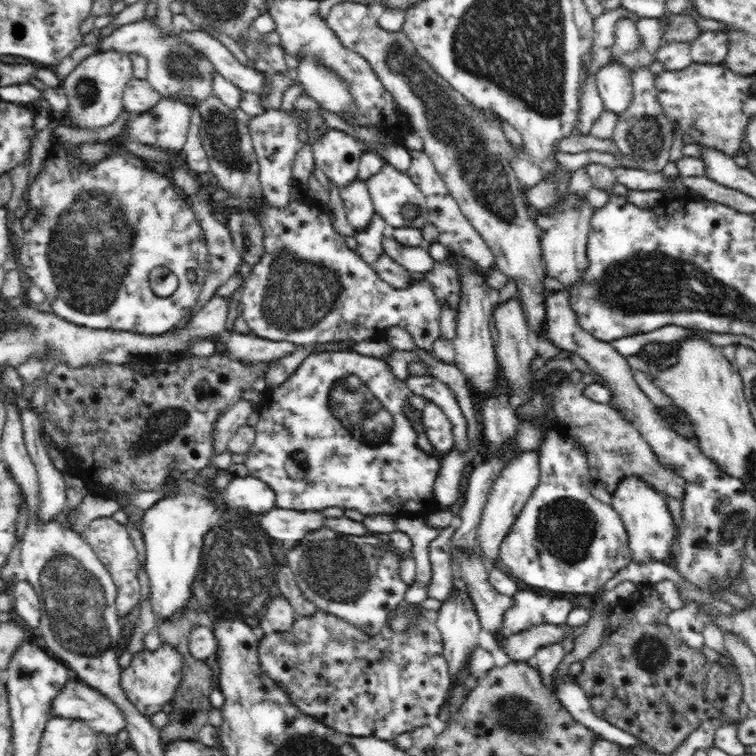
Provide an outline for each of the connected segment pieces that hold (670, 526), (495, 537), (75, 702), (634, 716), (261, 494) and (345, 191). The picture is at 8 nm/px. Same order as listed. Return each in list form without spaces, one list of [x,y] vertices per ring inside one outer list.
[[[630,475],[624,477],[617,484],[611,500],[612,508],[618,511],[628,533],[628,545],[632,549],[632,561],[637,563],[650,560],[662,561],[670,556],[671,546],[674,544],[674,538],[676,538],[676,533],[674,533],[676,530],[664,495],[660,495],[654,487],[648,485],[640,477]]]
[[[524,451],[512,457],[496,477],[484,505],[481,521],[477,530],[477,546],[480,547],[486,564],[492,566],[499,555],[502,539],[510,532],[514,521],[524,503],[531,497],[532,491],[540,482],[539,454],[537,451]]]
[[[69,681],[54,698],[53,717],[80,720],[96,732],[117,735],[126,728],[124,712],[99,690]]]
[[[640,586],[626,599],[610,610],[605,620],[600,646],[582,660],[582,672],[575,676],[576,683],[586,694],[592,711],[600,719],[636,736],[659,753],[671,753],[699,725],[708,719],[722,719],[734,723],[740,717],[739,704],[743,688],[738,674],[718,664],[707,651],[696,651],[684,645],[668,627],[668,606],[661,602],[653,586]]]
[[[252,475],[233,476],[225,489],[216,494],[216,500],[221,504],[226,502],[226,508],[246,508],[256,514],[277,506],[274,489]]]
[[[360,179],[350,182],[348,186],[340,188],[340,197],[344,201],[344,211],[350,224],[356,232],[364,230],[370,226],[372,216],[375,214],[375,208],[367,188],[367,182]]]

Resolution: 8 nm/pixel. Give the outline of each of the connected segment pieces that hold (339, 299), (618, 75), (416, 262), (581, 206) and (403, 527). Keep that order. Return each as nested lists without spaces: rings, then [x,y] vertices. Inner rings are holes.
[[[306,193],[300,196],[300,200],[291,198],[287,207],[264,203],[259,209],[257,220],[264,229],[263,257],[251,268],[240,298],[241,315],[250,333],[261,339],[288,341],[295,345],[346,339],[358,343],[370,339],[379,329],[400,326],[411,334],[418,349],[432,353],[432,345],[440,337],[441,304],[424,277],[416,279],[406,289],[387,284],[357,250],[346,246],[344,237],[334,230],[327,210]]]
[[[613,59],[595,74],[597,89],[606,110],[622,114],[633,98],[631,72]]]
[[[392,237],[382,240],[382,250],[412,274],[430,272],[434,268],[434,258],[426,245],[407,247]]]
[[[573,195],[556,214],[547,217],[533,215],[542,231],[540,243],[546,260],[546,274],[556,277],[567,291],[572,291],[581,282],[588,268],[586,248],[593,213],[594,208],[586,198]]]
[[[398,517],[396,518],[395,527],[395,530],[404,532],[411,538],[411,550],[416,566],[415,580],[420,581],[422,585],[426,585],[427,590],[427,586],[430,584],[432,576],[431,562],[428,554],[428,545],[430,544],[431,540],[434,540],[434,538],[438,536],[438,529],[428,525],[428,523],[424,521],[423,517]]]

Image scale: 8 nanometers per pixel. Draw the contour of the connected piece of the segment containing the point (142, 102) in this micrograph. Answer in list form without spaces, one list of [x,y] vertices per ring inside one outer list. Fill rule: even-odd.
[[[132,77],[128,80],[123,92],[124,108],[134,114],[146,112],[156,106],[160,100],[160,93],[154,90],[147,79]]]

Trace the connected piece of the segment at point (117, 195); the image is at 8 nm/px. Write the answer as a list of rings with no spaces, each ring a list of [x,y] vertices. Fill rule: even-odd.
[[[60,145],[60,147],[52,146],[48,156],[42,164],[42,170],[36,180],[27,186],[24,192],[23,199],[26,199],[26,212],[20,218],[24,233],[19,235],[17,242],[19,243],[16,250],[16,256],[19,257],[26,274],[29,276],[30,282],[33,282],[39,289],[42,289],[46,295],[46,300],[52,305],[54,314],[68,322],[79,324],[80,326],[98,330],[113,330],[113,331],[128,331],[142,335],[162,335],[172,329],[178,328],[187,321],[187,316],[190,314],[192,306],[198,302],[200,292],[204,285],[206,274],[209,266],[209,252],[206,244],[206,239],[203,234],[203,229],[195,216],[194,210],[187,200],[180,193],[176,192],[176,188],[170,182],[170,178],[165,176],[160,171],[152,169],[152,164],[145,162],[134,156],[129,150],[120,150],[120,152],[112,153],[106,160],[98,162],[96,166],[81,166],[75,160],[75,151],[77,146]],[[154,268],[169,268],[176,274],[179,280],[178,289],[168,296],[168,298],[160,298],[156,296],[150,287],[150,272]],[[188,272],[194,272],[194,284],[190,284],[188,280]]]

